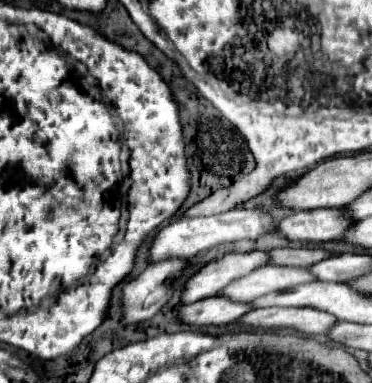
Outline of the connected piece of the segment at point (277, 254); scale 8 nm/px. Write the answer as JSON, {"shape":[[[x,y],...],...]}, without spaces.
{"shape":[[[275,248],[269,252],[270,265],[281,266],[311,266],[311,264],[317,264],[325,258],[329,258],[331,254],[325,252],[323,249],[310,249],[310,248]]]}

